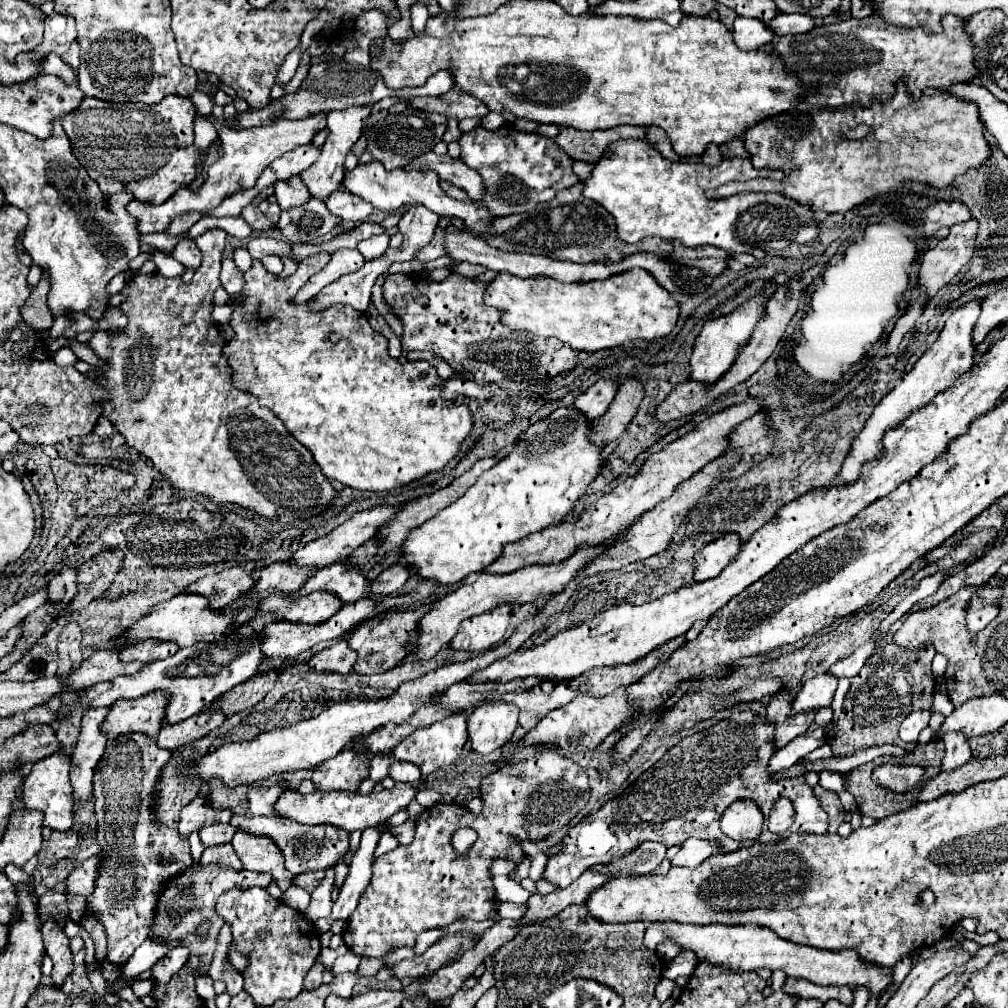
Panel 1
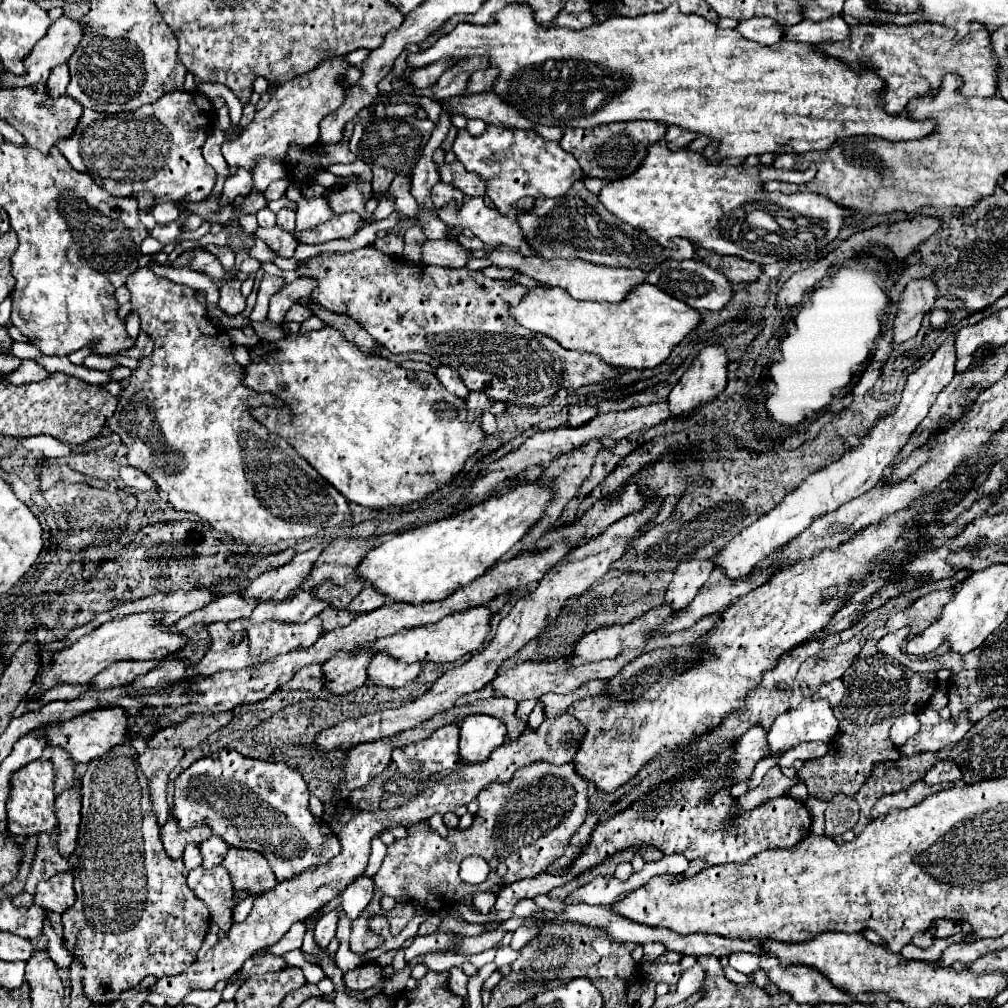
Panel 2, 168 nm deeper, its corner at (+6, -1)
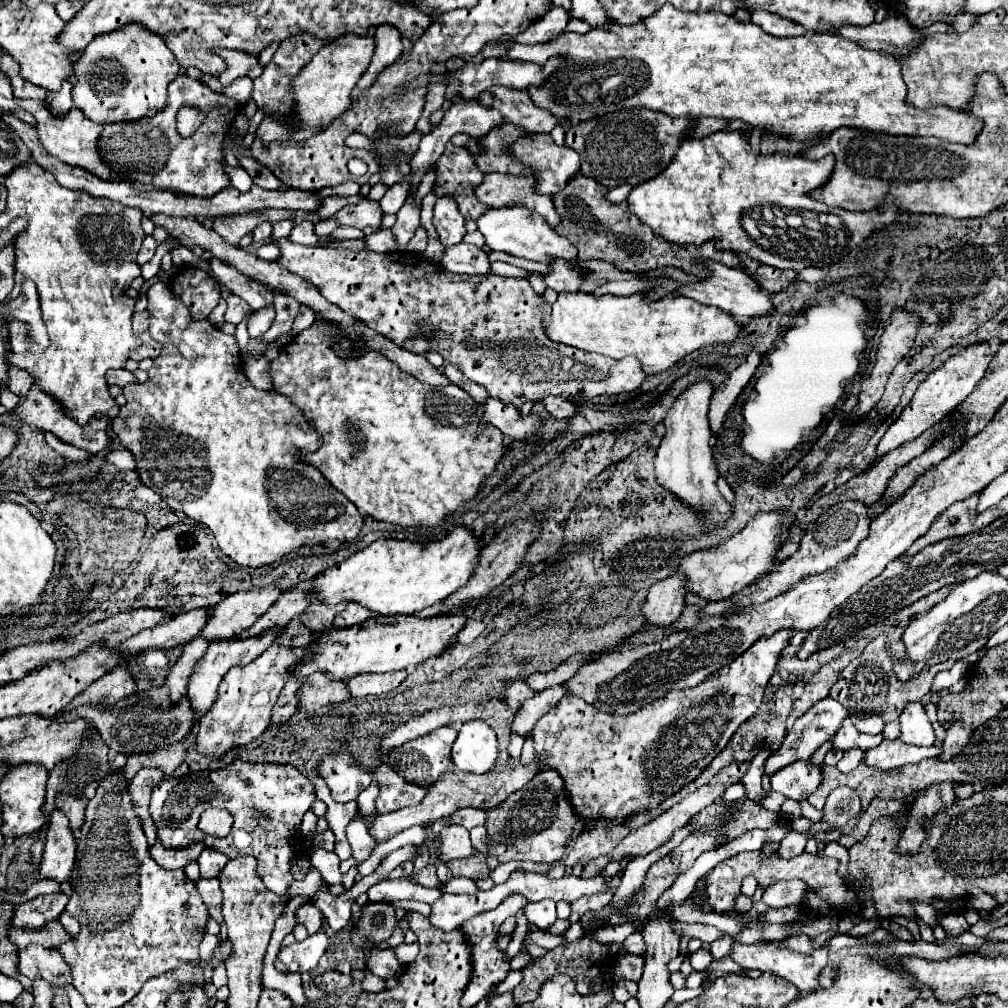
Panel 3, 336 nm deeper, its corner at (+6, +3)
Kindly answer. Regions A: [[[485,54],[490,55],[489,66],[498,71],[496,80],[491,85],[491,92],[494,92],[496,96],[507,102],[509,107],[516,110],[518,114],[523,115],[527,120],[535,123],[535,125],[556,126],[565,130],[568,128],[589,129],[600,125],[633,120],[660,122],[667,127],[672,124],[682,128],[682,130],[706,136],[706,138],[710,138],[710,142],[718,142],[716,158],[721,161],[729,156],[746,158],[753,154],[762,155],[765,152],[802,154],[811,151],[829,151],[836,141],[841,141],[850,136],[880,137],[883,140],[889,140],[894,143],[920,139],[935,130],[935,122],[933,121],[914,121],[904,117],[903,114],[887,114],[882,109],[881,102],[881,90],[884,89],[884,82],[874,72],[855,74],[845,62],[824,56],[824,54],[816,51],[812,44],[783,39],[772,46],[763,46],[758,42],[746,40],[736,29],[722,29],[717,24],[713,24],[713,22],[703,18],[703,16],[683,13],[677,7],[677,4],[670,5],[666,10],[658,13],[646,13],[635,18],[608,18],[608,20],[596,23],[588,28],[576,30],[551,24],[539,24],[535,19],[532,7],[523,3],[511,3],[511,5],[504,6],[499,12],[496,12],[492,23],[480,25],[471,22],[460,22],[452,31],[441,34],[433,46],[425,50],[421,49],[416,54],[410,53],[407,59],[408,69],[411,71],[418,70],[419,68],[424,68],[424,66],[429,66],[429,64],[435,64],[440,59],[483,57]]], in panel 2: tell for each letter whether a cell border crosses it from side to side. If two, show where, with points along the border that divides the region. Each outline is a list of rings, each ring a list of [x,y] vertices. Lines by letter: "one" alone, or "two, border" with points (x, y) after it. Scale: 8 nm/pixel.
A: one

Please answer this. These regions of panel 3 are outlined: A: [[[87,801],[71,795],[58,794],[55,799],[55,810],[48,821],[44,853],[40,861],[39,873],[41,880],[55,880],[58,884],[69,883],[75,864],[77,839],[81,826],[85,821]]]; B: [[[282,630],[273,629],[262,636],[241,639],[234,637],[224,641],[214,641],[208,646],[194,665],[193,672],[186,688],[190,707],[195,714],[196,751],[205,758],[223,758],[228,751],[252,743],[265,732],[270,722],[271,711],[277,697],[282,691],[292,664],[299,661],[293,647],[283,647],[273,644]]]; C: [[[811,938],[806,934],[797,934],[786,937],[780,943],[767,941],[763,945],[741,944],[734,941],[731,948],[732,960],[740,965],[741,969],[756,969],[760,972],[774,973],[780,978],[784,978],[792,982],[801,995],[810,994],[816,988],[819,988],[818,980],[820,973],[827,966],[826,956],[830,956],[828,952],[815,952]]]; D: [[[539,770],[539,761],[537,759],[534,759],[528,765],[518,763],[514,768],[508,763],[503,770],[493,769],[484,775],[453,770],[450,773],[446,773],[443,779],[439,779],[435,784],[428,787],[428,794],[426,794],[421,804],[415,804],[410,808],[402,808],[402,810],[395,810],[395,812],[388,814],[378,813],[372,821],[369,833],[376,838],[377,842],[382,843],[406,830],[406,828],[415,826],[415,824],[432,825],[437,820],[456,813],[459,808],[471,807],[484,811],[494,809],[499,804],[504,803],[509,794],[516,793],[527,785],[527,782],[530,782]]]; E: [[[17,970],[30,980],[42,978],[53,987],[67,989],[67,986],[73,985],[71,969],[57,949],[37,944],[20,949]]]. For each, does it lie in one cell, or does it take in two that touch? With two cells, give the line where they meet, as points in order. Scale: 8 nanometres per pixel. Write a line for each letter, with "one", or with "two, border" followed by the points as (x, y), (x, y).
A: two, border (55, 807), (57, 806), (65, 814), (68, 825), (75, 836)
B: two, border (273, 644), (245, 665), (234, 665), (223, 676), (216, 691), (215, 702), (196, 724)
C: two, border (779, 945), (784, 945), (800, 953), (811, 953), (814, 951)
D: one
E: one

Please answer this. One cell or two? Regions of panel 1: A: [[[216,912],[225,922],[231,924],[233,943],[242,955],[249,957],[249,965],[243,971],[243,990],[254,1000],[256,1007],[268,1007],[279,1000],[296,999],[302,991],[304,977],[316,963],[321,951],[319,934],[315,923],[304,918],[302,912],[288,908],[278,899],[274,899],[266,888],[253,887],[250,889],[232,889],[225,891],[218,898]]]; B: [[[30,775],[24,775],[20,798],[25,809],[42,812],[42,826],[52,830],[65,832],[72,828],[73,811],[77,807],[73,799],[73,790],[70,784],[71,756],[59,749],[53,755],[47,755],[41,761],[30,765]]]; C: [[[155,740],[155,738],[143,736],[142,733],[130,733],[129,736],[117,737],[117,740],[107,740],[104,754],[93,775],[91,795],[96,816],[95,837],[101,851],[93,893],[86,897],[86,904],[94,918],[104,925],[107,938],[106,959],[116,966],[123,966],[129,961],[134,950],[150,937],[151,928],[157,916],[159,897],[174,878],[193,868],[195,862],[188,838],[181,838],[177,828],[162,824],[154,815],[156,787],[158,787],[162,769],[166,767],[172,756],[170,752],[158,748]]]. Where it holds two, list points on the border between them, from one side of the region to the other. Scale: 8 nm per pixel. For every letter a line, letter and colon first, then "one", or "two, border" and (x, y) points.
A: one
B: one
C: one

